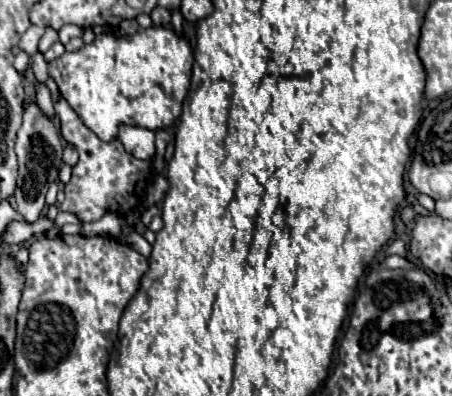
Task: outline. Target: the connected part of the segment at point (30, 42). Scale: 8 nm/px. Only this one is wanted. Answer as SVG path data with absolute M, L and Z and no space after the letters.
M30 26L30 28L22 34L22 38L20 38L20 42L18 42L18 48L24 50L28 56L32 56L32 54L36 52L36 48L38 48L38 40L40 40L42 34L44 34L44 28L40 28L40 26Z

